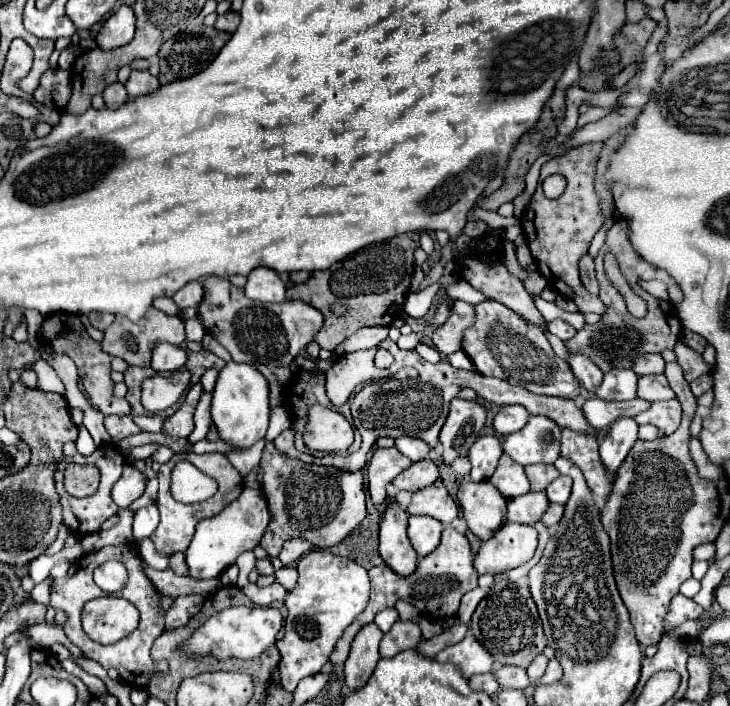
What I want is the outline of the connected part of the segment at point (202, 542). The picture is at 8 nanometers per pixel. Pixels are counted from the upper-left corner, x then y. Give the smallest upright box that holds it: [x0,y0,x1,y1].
[185,487,271,579]

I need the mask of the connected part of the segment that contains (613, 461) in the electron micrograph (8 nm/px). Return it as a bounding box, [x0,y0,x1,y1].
[599,417,637,473]

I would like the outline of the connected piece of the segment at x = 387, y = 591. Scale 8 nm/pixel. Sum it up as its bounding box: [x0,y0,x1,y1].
[331,527,479,671]

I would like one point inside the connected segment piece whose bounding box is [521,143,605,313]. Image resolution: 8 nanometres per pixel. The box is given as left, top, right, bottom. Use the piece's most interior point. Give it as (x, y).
(559, 232)

